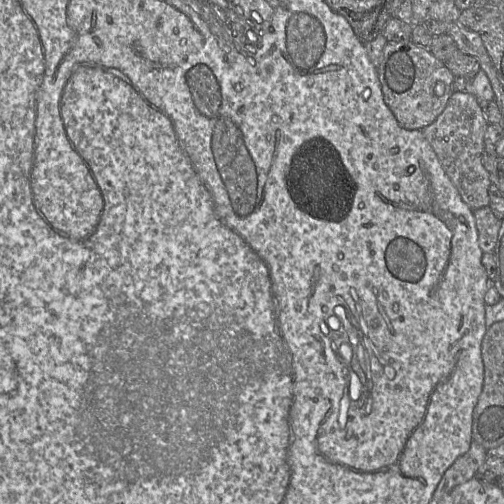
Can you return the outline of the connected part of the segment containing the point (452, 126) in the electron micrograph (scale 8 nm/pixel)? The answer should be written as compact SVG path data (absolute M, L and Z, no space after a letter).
M454 92L446 107L428 126L421 129L433 148L441 166L472 211L489 206L489 187L494 177L483 166L484 134L489 123L482 106L470 92Z

